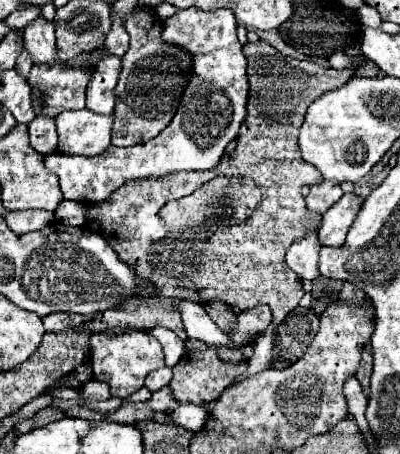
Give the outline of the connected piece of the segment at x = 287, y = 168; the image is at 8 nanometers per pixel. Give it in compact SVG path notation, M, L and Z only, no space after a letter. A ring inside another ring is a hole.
M261 39L247 43L243 53L249 63L247 75L251 91L247 119L241 125L237 149L229 159L225 155L211 171L191 171L175 173L163 179L127 181L123 187L111 193L107 201L89 205L87 221L95 221L99 225L99 233L113 247L119 259L135 269L141 283L155 285L158 296L147 299L131 297L119 303L113 311L97 313L91 321L75 327L75 331L89 329L91 333L99 333L117 327L153 329L161 325L185 341L187 333L179 311L173 307L175 301L188 300L199 304L223 301L239 311L247 311L255 305L269 305L273 311L272 322L275 323L273 339L274 342L278 341L277 325L299 305L299 299L303 297L301 279L287 267L285 251L293 241L301 239L307 231L315 231L321 223L321 215L305 209L305 199L301 195L303 185L317 183L323 177L311 163L303 161L299 153L299 127L311 101L349 81L355 75L355 67L335 71L319 67L313 61L291 59ZM223 175L251 177L251 181L259 185L263 197L259 209L255 209L247 221L235 225L211 225L211 229L201 229L189 237L177 237L179 233L163 229L159 209L167 201L177 201L179 197L187 195L181 189L175 189L175 185L203 185L203 181Z

